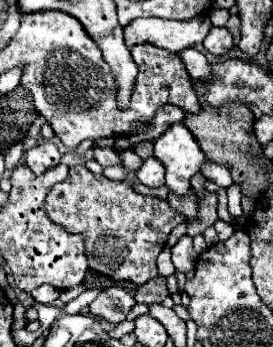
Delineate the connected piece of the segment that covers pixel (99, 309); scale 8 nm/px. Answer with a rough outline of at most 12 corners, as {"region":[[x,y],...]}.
{"region":[[112,284],[88,308],[110,322],[126,320],[136,298],[128,288]]}

